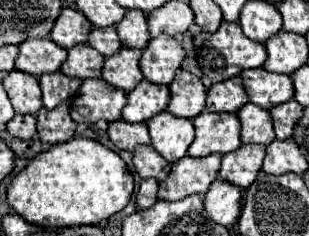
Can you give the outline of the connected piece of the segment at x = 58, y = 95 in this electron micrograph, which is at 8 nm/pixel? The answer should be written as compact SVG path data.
M56 73L56 75L42 75L40 79L40 89L42 89L42 101L46 109L54 109L60 103L76 97L82 81L80 79L72 79L64 73Z

